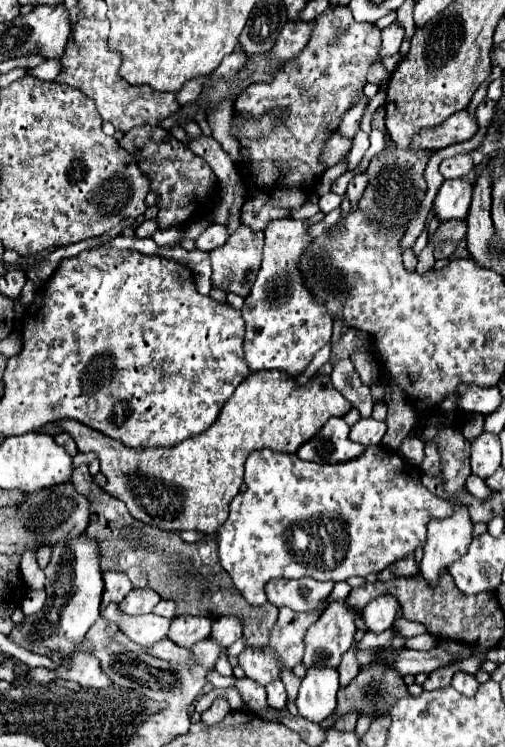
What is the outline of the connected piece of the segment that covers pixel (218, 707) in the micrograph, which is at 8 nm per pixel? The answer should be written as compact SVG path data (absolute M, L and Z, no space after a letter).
M216 698L214 704L202 714L202 720L204 720L206 724L216 724L216 722L220 722L228 712L230 712L228 700L226 700L226 698Z

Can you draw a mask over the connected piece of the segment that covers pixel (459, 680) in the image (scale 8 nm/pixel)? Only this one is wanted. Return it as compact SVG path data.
M456 672L456 674L452 676L452 686L454 686L458 692L466 694L466 696L474 696L476 690L478 690L478 680L476 680L474 674Z

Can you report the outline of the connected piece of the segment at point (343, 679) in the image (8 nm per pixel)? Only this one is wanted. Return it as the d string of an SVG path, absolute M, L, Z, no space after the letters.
M354 646L342 656L342 662L338 666L338 674L340 674L340 686L346 686L346 682L350 682L356 674L358 674L360 666L358 666L358 660L356 660L356 652L354 652Z

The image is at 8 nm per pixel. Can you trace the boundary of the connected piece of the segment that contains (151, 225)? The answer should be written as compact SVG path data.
M146 220L146 222L142 222L142 224L136 228L134 236L136 236L136 238L148 238L148 236L152 236L156 230L158 230L156 220Z

